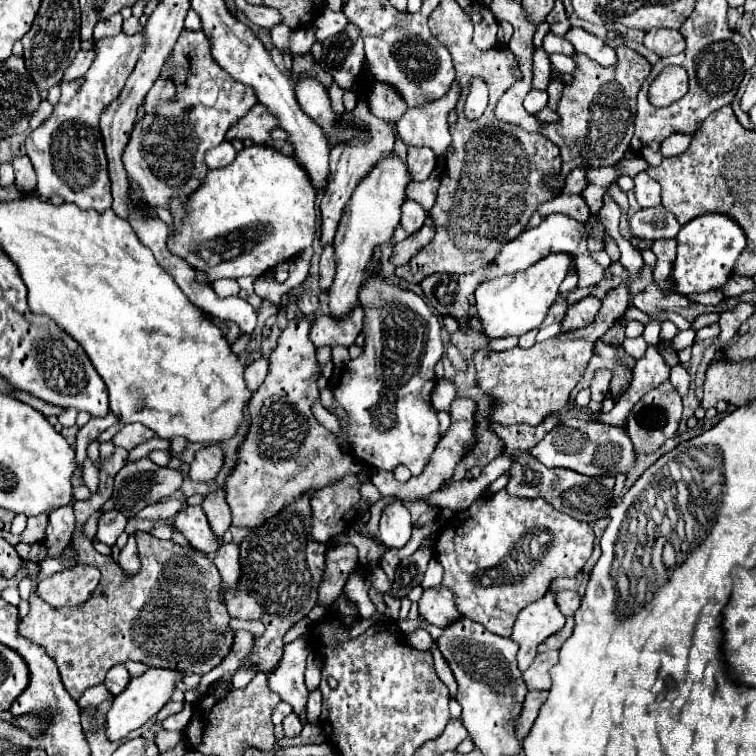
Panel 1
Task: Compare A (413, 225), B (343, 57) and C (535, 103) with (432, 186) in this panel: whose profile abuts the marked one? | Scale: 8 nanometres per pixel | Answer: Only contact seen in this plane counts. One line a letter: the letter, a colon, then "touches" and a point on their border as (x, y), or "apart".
A: touches (418, 203)
B: apart
C: apart

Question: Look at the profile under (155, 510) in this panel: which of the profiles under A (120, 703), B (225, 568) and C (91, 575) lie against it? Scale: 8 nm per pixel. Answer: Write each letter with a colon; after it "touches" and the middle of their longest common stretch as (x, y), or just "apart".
A: apart
B: apart
C: apart

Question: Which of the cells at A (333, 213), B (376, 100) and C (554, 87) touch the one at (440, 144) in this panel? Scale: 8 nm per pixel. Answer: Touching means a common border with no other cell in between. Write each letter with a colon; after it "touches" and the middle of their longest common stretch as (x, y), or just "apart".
A: touches (393, 130)
B: touches (400, 116)
C: apart

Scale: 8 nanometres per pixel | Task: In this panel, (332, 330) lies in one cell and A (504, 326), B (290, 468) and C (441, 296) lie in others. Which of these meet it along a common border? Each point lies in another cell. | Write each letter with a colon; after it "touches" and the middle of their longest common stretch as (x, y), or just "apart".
A: apart
B: touches (310, 338)
C: apart

